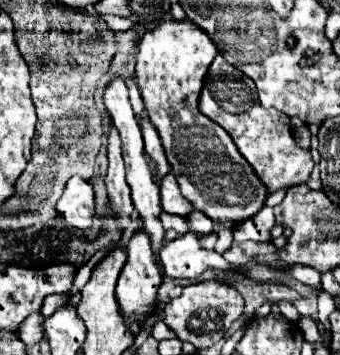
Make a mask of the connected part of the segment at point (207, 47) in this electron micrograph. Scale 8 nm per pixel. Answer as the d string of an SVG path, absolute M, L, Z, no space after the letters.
M165 20L141 38L135 80L145 102L145 112L163 140L171 170L177 172L181 192L215 222L235 224L257 214L263 208L267 192L253 168L249 168L249 162L233 148L229 134L217 128L207 116L201 116L197 108L203 78L215 56L217 48L213 40L191 20Z

